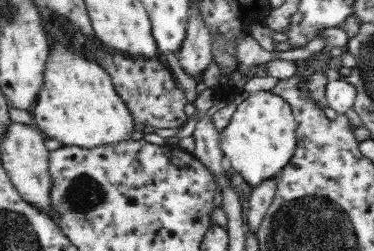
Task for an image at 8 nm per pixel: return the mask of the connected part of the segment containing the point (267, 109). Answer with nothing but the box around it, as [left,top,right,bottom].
[221,91,299,189]

